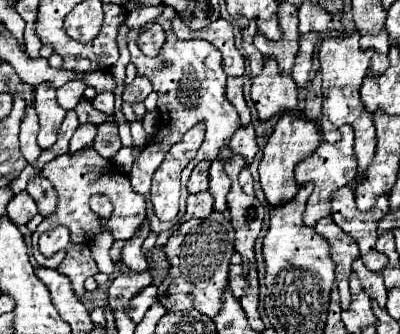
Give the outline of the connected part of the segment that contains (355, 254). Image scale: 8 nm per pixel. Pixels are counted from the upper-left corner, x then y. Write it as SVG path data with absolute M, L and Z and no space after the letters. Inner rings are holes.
M330 216L318 220L314 230L330 242L332 258L336 262L336 282L338 282L338 290L340 290L340 302L342 302L342 308L348 308L348 302L350 302L348 274L352 272L350 266L352 266L354 258L360 258L358 246L342 228L338 228L334 224L334 220Z

